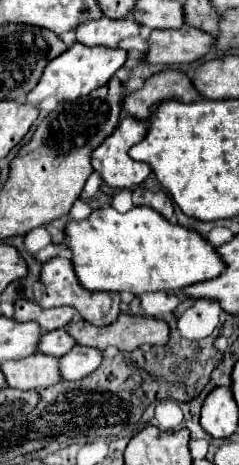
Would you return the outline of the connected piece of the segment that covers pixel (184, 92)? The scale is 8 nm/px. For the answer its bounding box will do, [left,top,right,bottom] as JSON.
[122,70,202,120]

